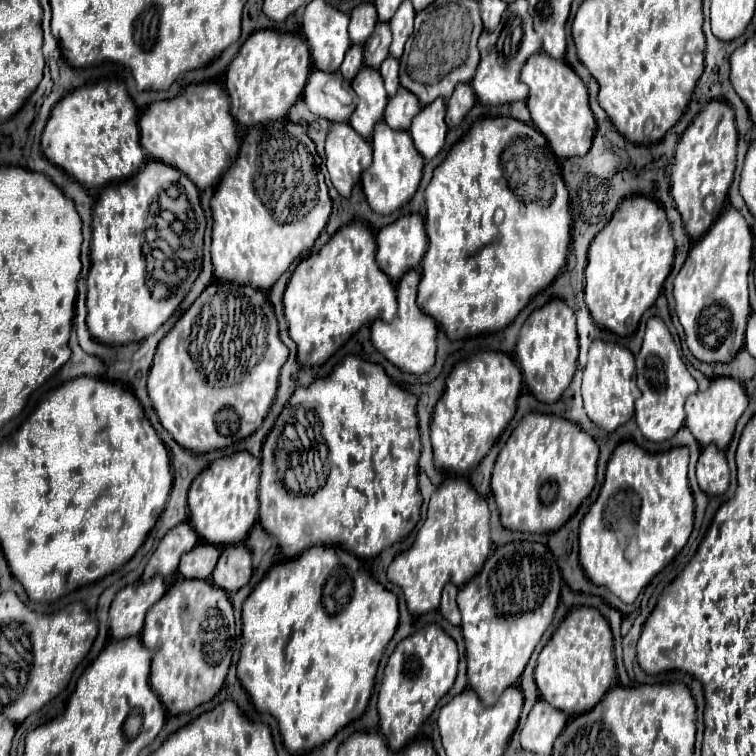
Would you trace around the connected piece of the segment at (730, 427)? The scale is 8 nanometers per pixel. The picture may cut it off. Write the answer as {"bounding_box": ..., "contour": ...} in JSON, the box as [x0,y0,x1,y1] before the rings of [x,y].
{"bounding_box":[686,376,748,450],"contour":[[[720,376],[720,378],[714,378],[704,392],[696,392],[696,394],[688,396],[686,426],[690,428],[692,436],[698,440],[700,446],[716,444],[720,450],[726,450],[734,436],[734,426],[736,426],[738,418],[742,416],[742,412],[746,410],[746,406],[748,406],[748,396],[746,396],[742,382]]]}

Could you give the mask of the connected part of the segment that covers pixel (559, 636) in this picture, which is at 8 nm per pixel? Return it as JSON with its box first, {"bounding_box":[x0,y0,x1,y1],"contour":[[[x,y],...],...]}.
{"bounding_box":[536,606,616,716],"contour":[[[578,606],[558,626],[550,642],[542,648],[536,664],[536,686],[540,696],[568,716],[584,714],[600,702],[616,676],[612,652],[612,630],[608,620],[590,606]]]}

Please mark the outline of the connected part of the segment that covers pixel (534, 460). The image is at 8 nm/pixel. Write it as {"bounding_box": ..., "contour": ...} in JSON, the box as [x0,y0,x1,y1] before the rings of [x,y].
{"bounding_box":[492,412,598,532],"contour":[[[528,412],[508,442],[500,450],[494,472],[492,472],[492,494],[496,498],[496,506],[500,510],[500,520],[510,530],[520,532],[552,532],[558,530],[582,504],[582,500],[592,492],[596,482],[596,462],[598,462],[598,446],[592,436],[588,436],[576,422],[554,416]]]}

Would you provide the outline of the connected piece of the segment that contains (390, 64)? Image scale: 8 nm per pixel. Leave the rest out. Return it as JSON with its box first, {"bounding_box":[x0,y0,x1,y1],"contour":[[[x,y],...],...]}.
{"bounding_box":[380,56,400,96],"contour":[[[388,56],[388,58],[382,62],[382,66],[380,66],[380,74],[382,74],[382,78],[384,78],[384,86],[386,86],[388,96],[390,96],[390,94],[396,94],[396,90],[398,90],[398,86],[400,86],[400,82],[398,82],[398,60],[392,58],[392,56]]]}

